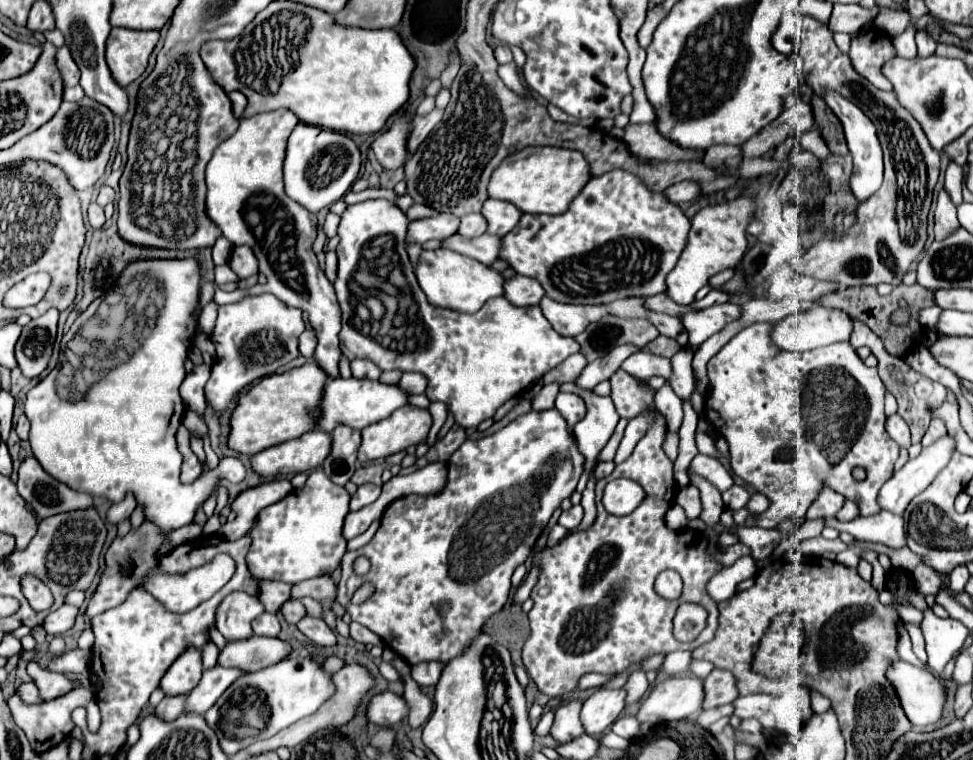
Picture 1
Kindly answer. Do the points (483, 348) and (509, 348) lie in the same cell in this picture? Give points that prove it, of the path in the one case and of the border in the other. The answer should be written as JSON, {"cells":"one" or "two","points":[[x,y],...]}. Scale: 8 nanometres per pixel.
{"cells":"one","points":[[496,353]]}

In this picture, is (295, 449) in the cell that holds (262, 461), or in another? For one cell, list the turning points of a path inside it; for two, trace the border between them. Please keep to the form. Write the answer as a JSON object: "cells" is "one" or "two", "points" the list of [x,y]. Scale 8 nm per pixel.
{"cells":"one","points":[[285,460]]}

